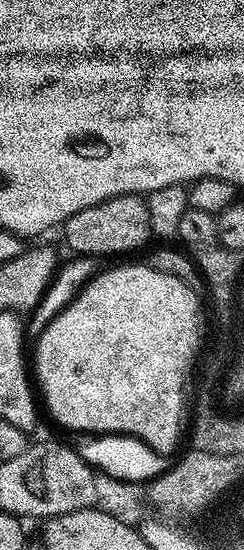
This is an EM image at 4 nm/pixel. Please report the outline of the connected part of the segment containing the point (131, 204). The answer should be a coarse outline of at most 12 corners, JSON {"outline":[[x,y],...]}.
{"outline":[[138,195],[68,218],[74,255],[130,253],[152,234]]}

